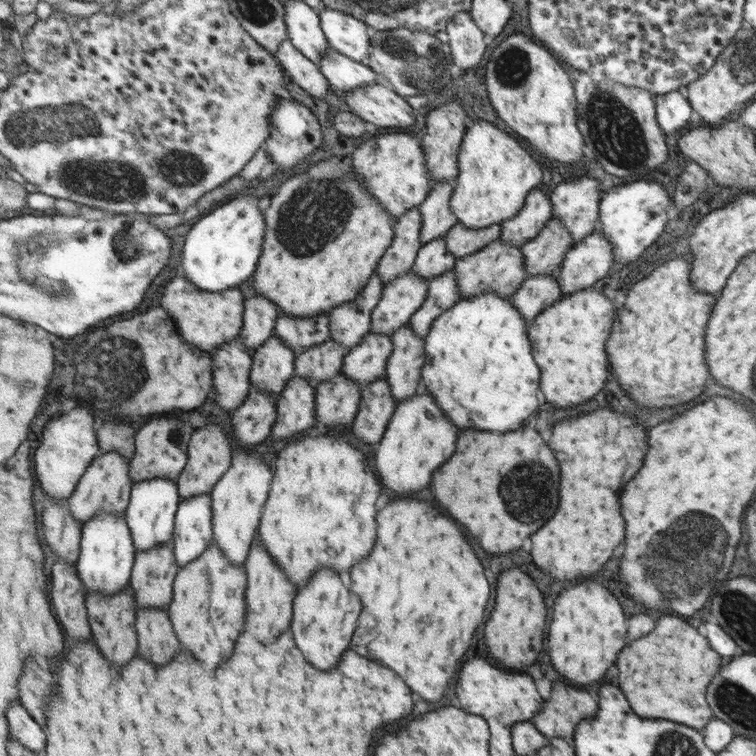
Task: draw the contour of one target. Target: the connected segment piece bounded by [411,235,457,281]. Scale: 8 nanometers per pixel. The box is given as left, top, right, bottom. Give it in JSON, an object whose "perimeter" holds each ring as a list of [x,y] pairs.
{"perimeter":[[[446,235],[421,245],[414,266],[411,268],[412,272],[428,281],[443,272],[453,270],[457,258],[446,246],[445,237]]]}

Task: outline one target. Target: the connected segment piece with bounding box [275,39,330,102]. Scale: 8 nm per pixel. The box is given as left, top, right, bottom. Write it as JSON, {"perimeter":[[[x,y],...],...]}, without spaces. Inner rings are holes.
{"perimeter":[[[283,40],[275,54],[282,63],[282,68],[290,74],[301,89],[310,94],[316,101],[324,101],[324,97],[330,90],[327,79],[320,73],[317,64],[306,58],[291,42]]]}

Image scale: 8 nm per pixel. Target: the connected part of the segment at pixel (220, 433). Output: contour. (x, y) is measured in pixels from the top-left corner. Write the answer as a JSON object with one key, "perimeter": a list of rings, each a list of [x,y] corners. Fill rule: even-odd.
{"perimeter":[[[209,423],[208,426],[195,430],[189,454],[189,466],[178,479],[182,501],[196,495],[210,494],[213,491],[214,484],[220,482],[220,476],[231,467],[232,442],[228,440],[220,424]]]}

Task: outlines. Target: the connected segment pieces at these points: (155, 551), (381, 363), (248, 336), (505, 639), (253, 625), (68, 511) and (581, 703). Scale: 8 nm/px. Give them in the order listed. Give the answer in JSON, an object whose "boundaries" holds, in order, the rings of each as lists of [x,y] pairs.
{"boundaries":[[[[175,541],[140,552],[131,580],[132,586],[137,590],[140,610],[170,606],[175,597],[175,584],[181,569]]],[[[369,331],[357,347],[347,351],[341,372],[364,387],[385,376],[392,352],[390,335]]],[[[256,295],[246,299],[245,324],[239,337],[249,350],[256,350],[274,334],[277,323],[278,304],[265,296]]],[[[512,568],[500,574],[494,602],[496,606],[490,612],[490,620],[484,624],[488,652],[496,662],[520,670],[520,666],[528,666],[534,660],[538,660],[538,652],[542,652],[542,636],[546,628],[544,596],[528,574],[524,574],[518,568]]],[[[258,539],[245,562],[245,568],[250,572],[250,628],[248,632],[258,632],[262,640],[274,640],[280,632],[290,626],[292,620],[292,602],[296,594],[295,584],[288,580],[282,568],[272,560],[266,548]]],[[[51,499],[46,503],[43,520],[48,532],[48,542],[56,553],[56,561],[68,560],[68,564],[78,564],[84,524],[77,519],[70,501]]],[[[554,682],[552,696],[533,718],[535,727],[548,739],[562,737],[572,744],[577,724],[598,714],[596,700],[574,686]]]]}

